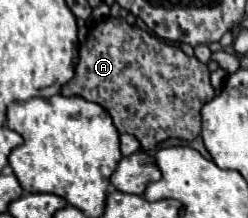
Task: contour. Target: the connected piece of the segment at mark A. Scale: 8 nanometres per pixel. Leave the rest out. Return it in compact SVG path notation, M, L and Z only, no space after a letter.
M106 18L88 32L86 42L80 46L78 64L74 70L74 78L66 82L60 90L62 96L80 96L90 102L100 104L114 120L118 132L126 132L138 138L140 146L146 152L154 152L156 146L174 136L182 140L194 140L200 134L202 118L200 110L210 98L214 98L216 90L210 84L210 70L198 58L186 56L180 46L166 44L156 36L148 34L138 26L130 26L122 18Z

